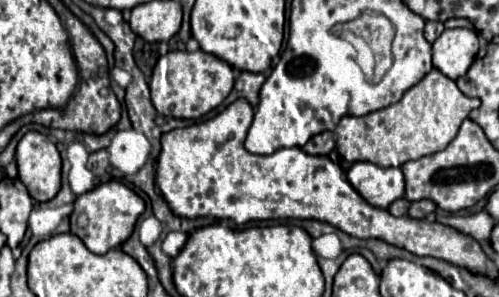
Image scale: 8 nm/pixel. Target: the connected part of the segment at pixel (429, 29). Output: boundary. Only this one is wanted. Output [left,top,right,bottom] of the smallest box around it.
[424,21,444,43]

